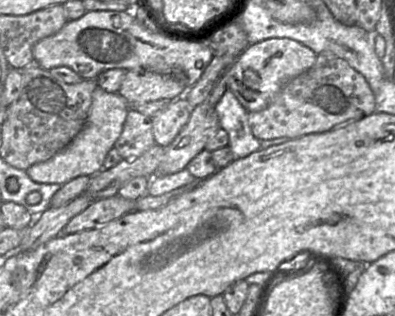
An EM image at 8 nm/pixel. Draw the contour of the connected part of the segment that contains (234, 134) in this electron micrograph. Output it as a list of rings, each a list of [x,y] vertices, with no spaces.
[[[227,89],[215,106],[220,128],[228,133],[234,160],[244,158],[260,150],[260,140],[252,133],[248,111],[241,105],[230,89]]]

